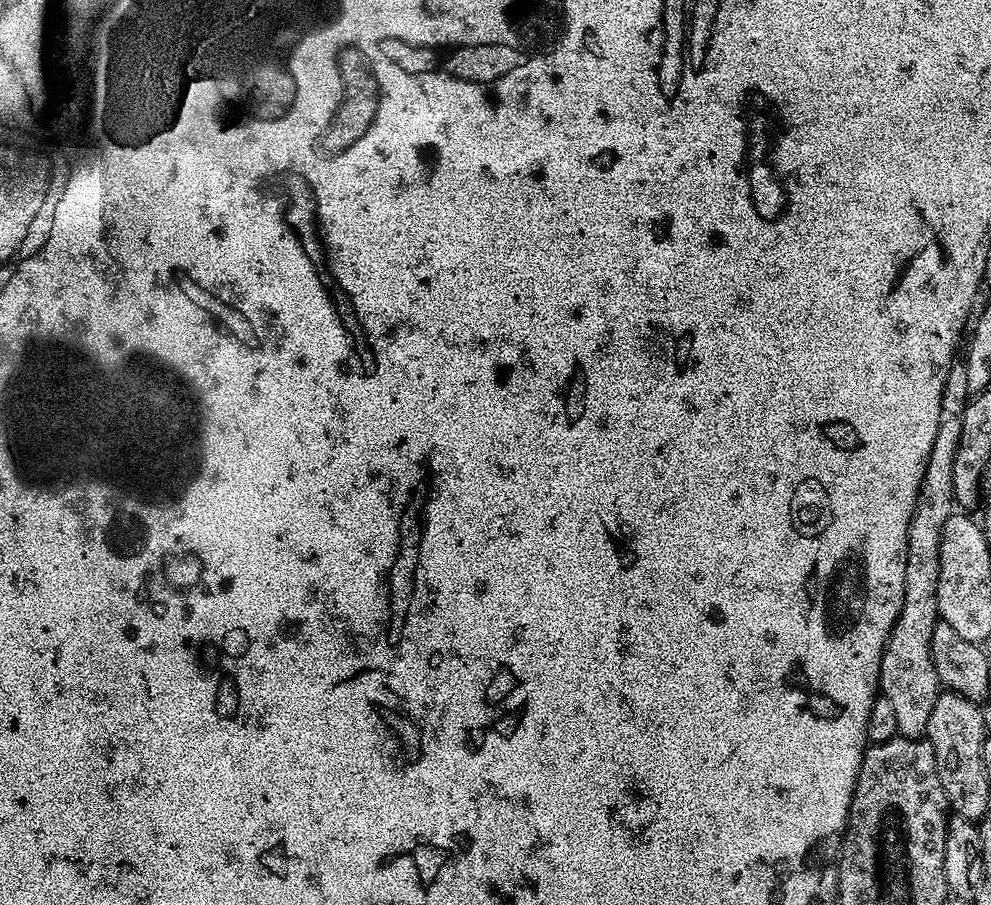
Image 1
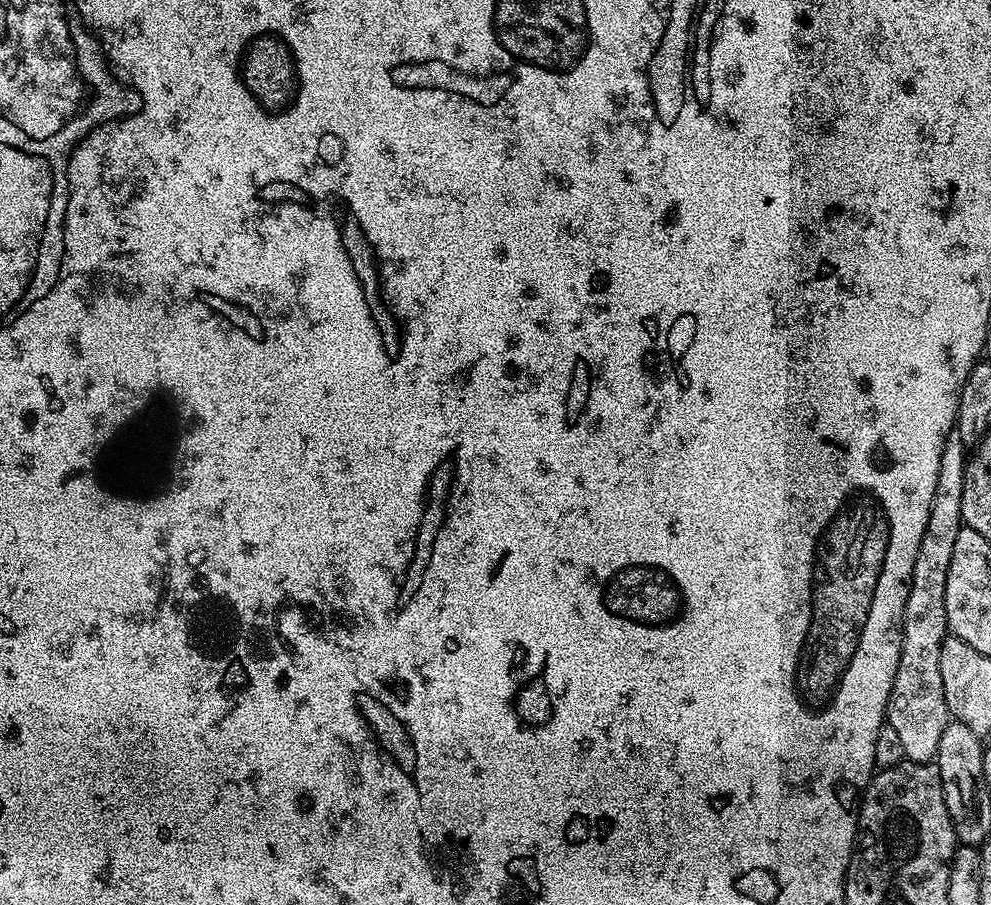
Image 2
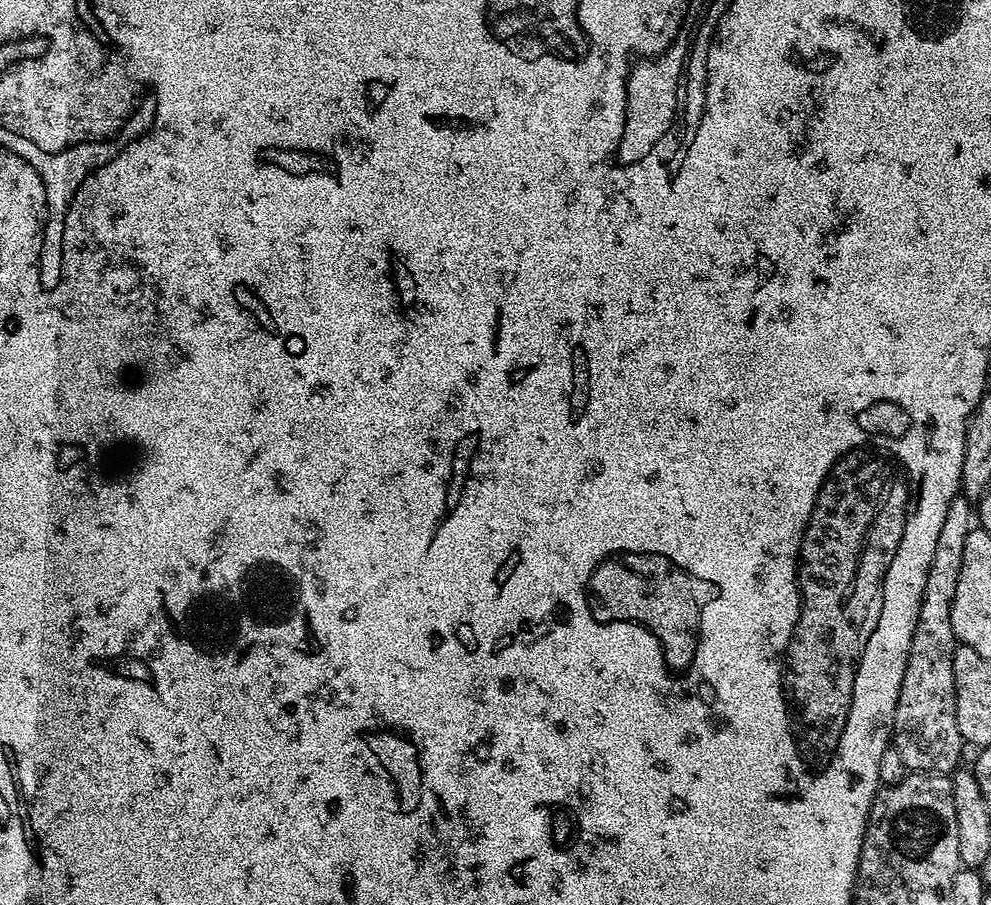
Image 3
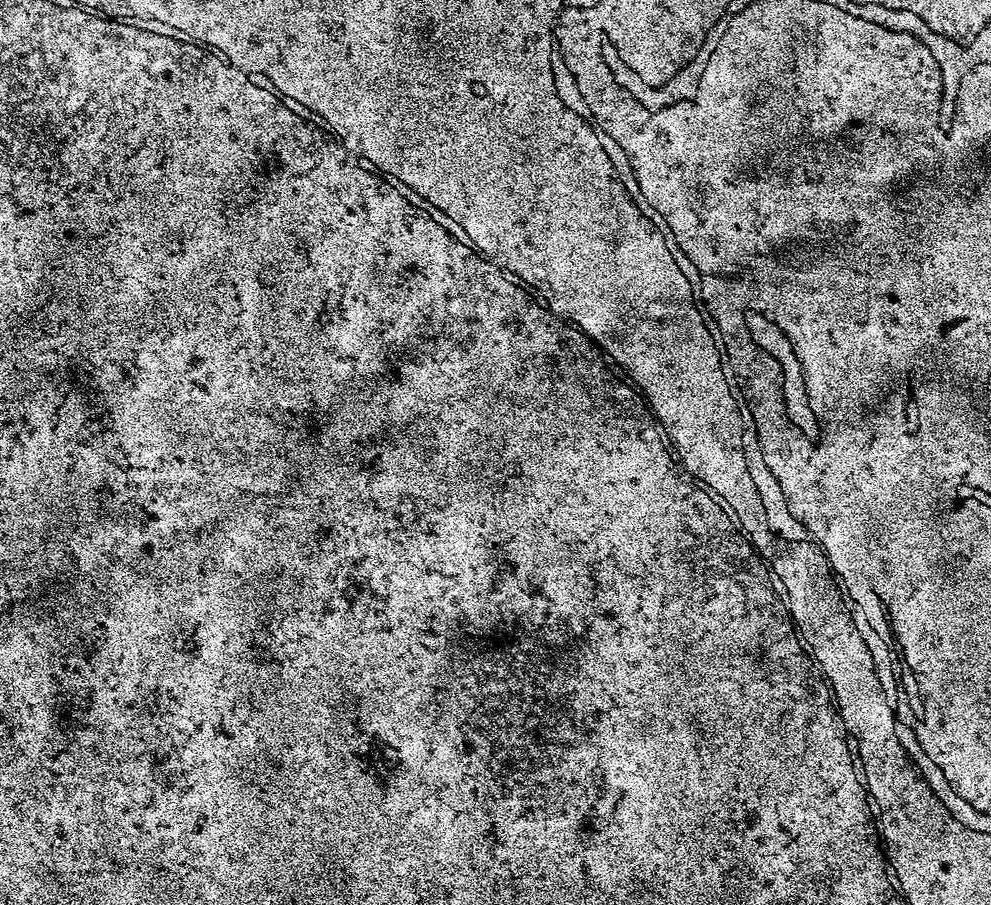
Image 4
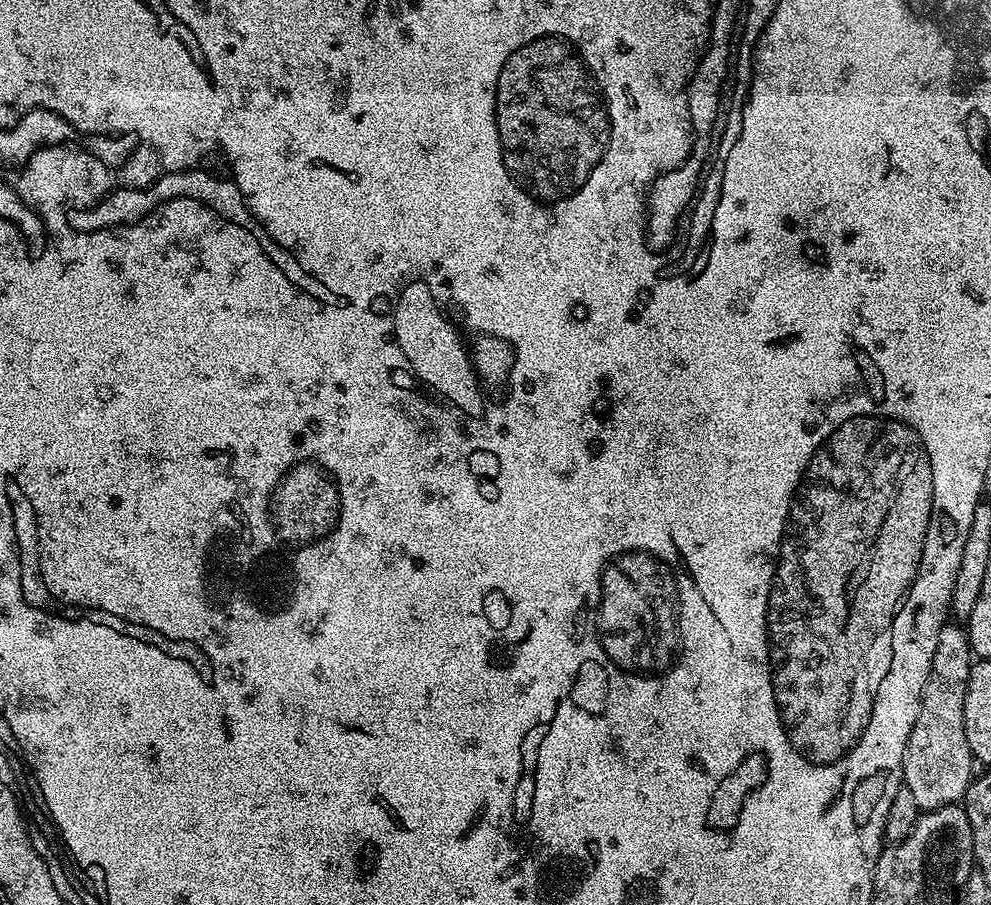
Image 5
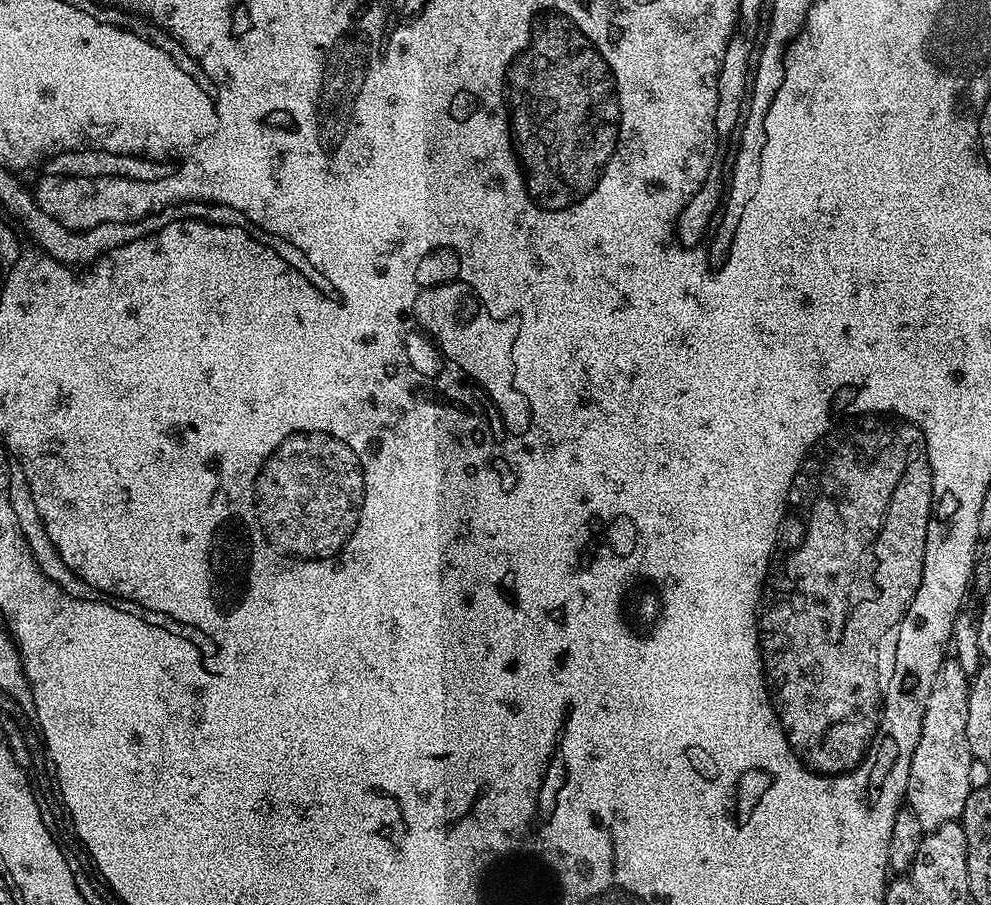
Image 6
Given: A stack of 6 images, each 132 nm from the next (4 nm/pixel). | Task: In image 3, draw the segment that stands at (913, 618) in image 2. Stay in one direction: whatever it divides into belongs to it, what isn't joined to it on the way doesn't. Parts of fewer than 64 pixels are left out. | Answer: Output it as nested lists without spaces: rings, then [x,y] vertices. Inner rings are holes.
[[[965,498],[952,500],[938,534],[938,546],[934,546],[922,610],[918,610],[918,626],[914,626],[906,674],[902,674],[902,690],[898,694],[898,706],[892,723],[891,743],[898,754],[902,754],[902,762],[906,762],[912,772],[955,773],[961,767],[960,755],[966,751],[956,721],[952,655],[956,653],[958,641],[950,622],[950,610],[954,590],[958,590],[958,573],[962,570],[966,534],[970,534],[973,527],[973,501]]]

